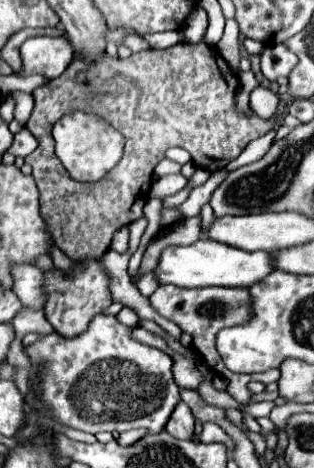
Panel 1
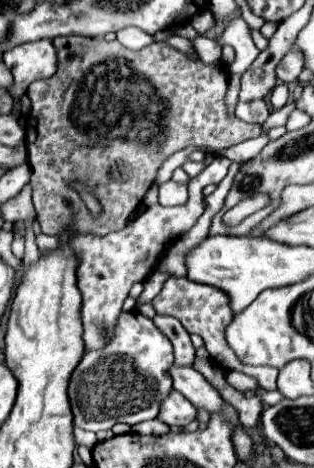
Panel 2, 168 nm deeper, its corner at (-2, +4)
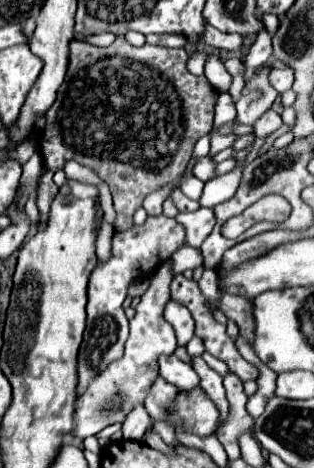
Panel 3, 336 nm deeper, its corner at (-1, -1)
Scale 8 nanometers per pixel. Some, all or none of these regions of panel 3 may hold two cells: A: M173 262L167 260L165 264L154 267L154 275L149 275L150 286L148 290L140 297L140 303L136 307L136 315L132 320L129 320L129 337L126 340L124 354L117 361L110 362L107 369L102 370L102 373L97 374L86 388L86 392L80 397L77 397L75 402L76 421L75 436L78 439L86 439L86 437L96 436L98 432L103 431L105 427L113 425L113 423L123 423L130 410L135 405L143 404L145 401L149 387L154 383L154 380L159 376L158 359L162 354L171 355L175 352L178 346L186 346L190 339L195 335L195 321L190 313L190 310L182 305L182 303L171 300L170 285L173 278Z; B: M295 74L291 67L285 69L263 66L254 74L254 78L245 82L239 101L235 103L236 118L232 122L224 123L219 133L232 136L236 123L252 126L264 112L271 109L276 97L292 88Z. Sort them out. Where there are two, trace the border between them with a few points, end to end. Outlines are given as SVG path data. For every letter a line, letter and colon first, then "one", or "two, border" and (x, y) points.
A: two, border (170, 299), (164, 305), (162, 315), (173, 329), (177, 344)
B: two, border (271, 68), (268, 72), (268, 82), (279, 94)

